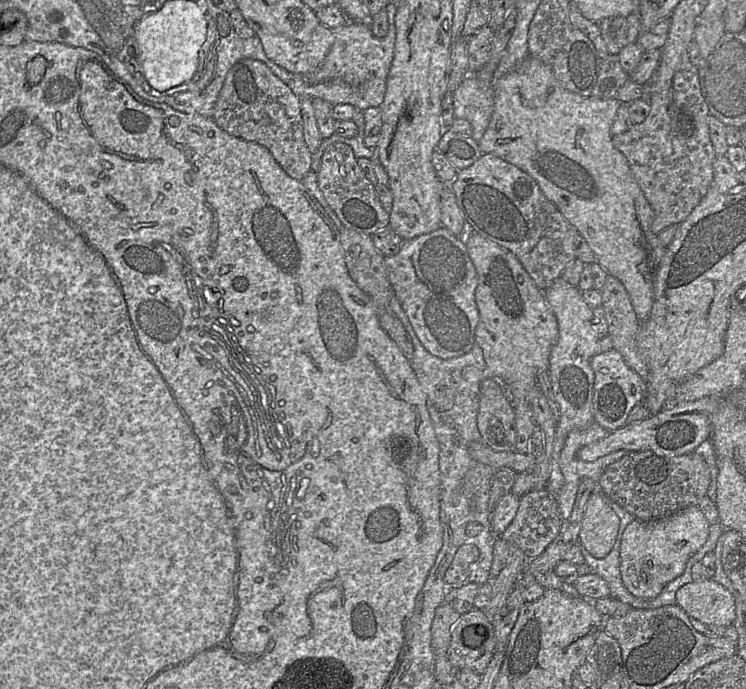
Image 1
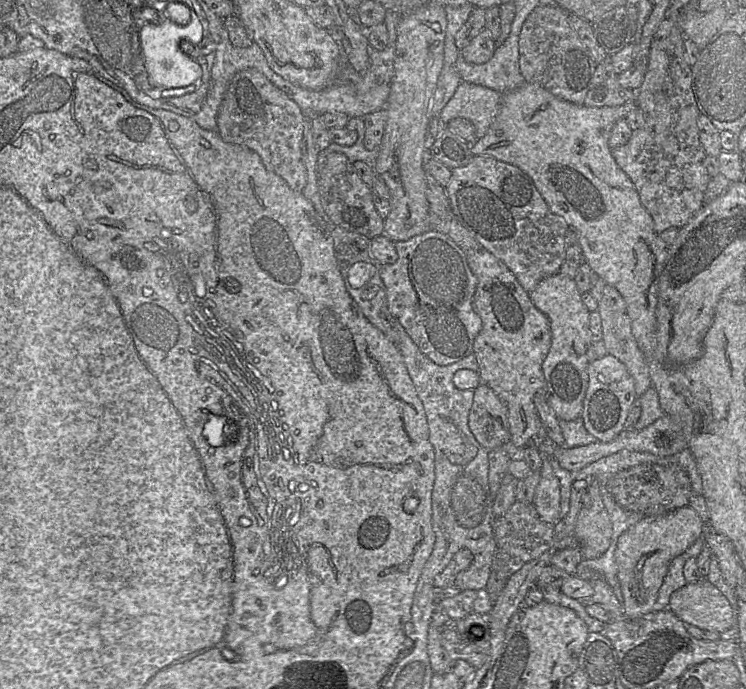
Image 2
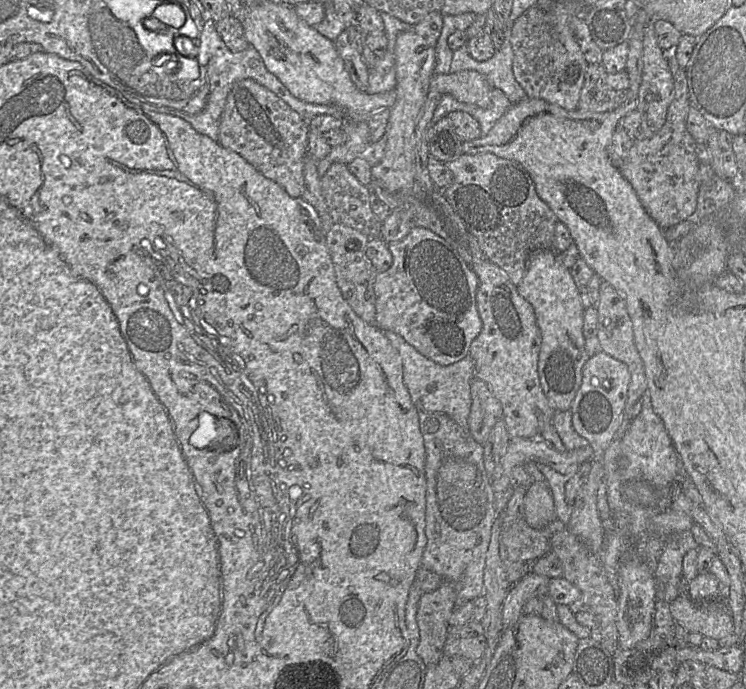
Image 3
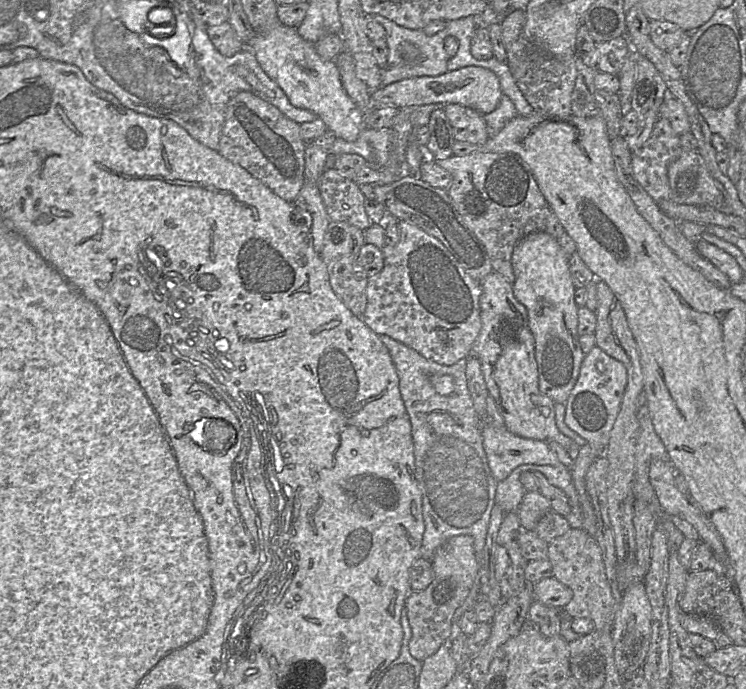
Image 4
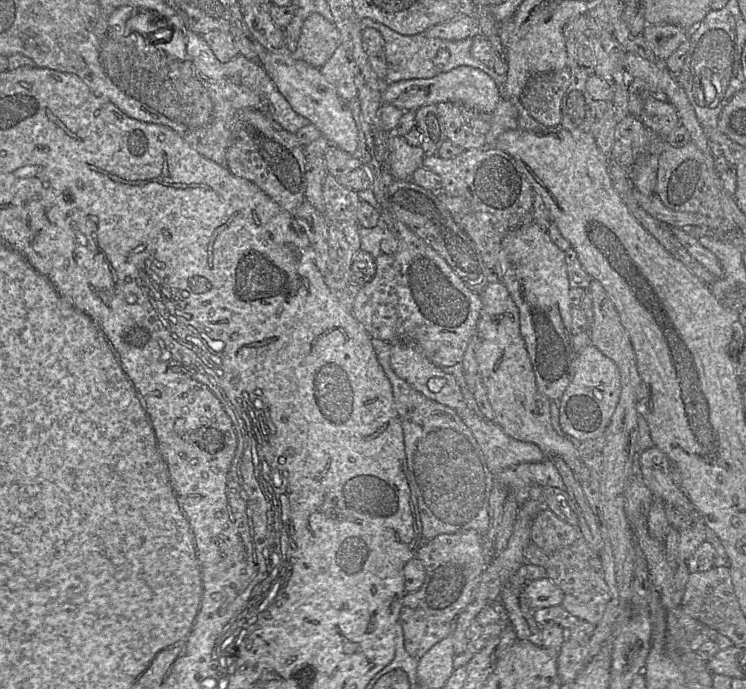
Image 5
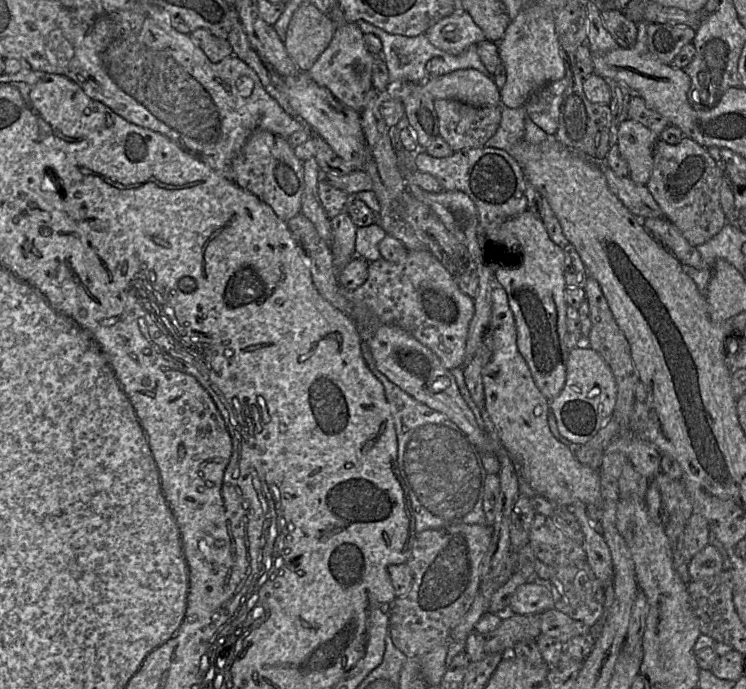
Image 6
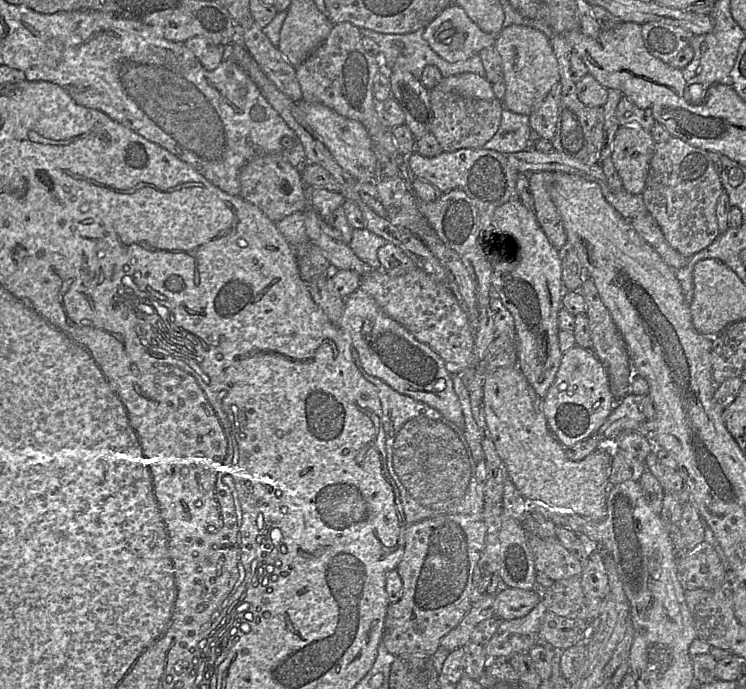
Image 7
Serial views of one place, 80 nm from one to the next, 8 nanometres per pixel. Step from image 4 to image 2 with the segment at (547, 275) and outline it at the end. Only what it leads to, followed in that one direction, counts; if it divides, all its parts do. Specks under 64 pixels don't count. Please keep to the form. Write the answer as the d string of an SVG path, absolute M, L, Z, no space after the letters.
M557 273L541 280L530 292L533 304L547 316L551 328L551 347L542 364L548 404L561 420L581 417L588 387L587 367L593 361L593 340L589 331L590 311L584 305L574 279Z

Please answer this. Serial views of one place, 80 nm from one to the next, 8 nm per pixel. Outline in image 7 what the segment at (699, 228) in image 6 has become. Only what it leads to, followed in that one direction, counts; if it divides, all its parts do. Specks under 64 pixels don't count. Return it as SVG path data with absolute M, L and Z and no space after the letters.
M673 136L665 142L654 144L642 197L668 244L681 255L690 258L718 237L716 205L723 191L708 151Z

